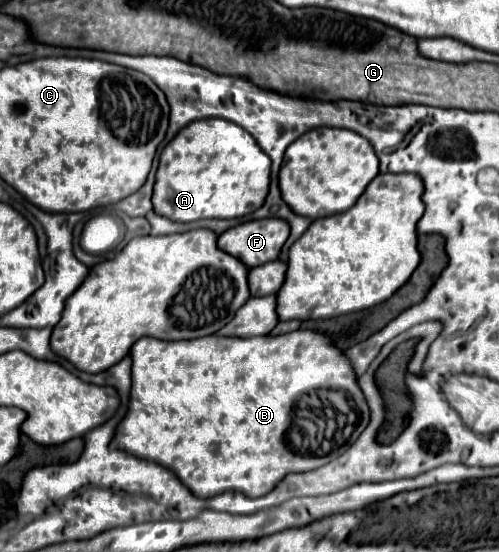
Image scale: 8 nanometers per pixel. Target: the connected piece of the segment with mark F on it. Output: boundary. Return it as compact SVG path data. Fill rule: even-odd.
M278 217L254 219L224 231L218 237L218 247L238 257L248 267L274 261L290 235L290 225Z

